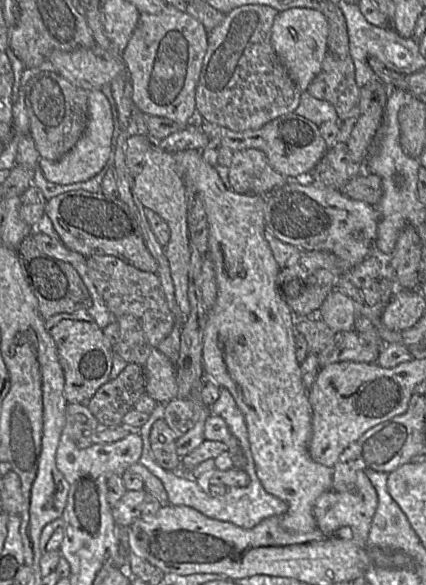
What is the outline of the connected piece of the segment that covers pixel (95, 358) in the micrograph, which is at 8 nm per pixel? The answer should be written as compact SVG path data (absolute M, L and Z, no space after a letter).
M87 310L56 314L45 320L45 328L57 346L59 363L65 376L64 396L68 404L86 404L109 381L114 351Z

